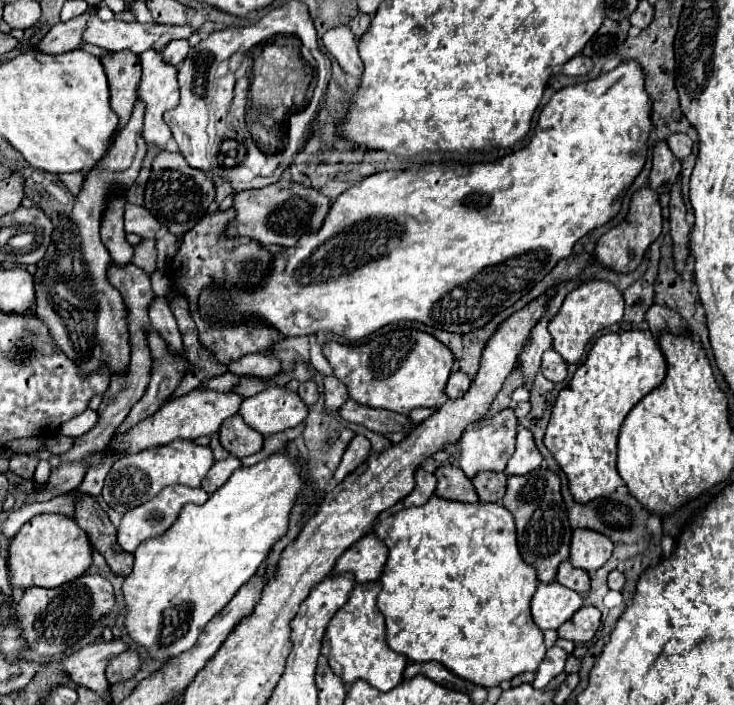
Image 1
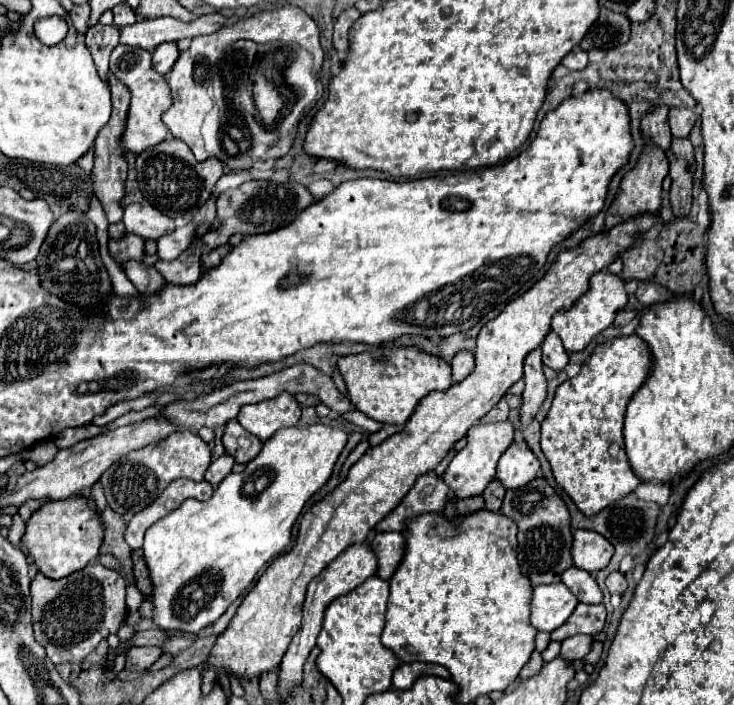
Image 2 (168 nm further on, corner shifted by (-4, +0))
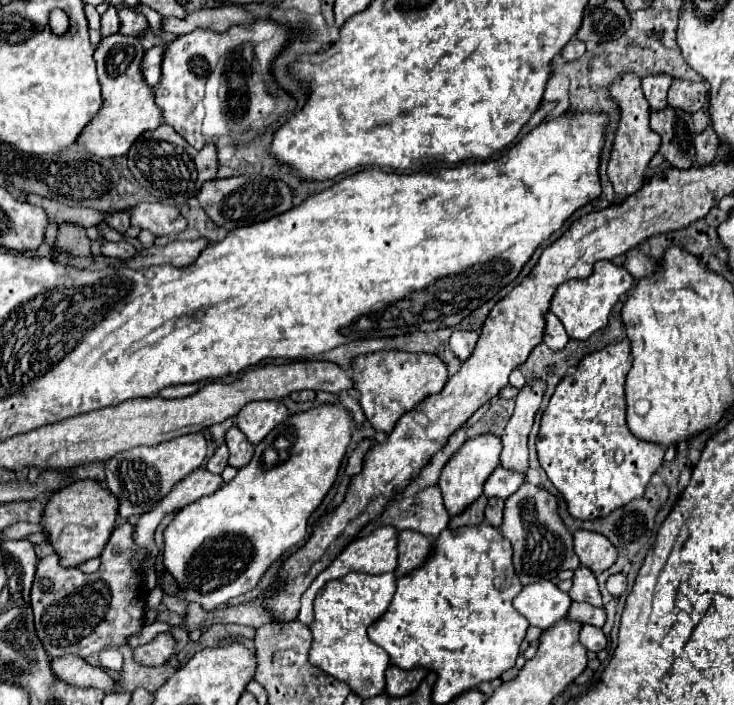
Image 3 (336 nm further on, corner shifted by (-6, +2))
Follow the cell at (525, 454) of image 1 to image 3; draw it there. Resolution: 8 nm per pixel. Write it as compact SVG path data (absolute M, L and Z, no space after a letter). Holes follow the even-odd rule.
M497 466L495 472L487 478L485 482L485 494L491 496L499 496L503 500L507 500L511 494L515 494L519 490L519 486L525 482L525 476L521 472Z

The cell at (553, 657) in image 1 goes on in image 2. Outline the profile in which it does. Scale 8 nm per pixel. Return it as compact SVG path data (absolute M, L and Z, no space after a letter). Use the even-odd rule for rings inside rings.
M579 634L579 636L569 636L567 640L561 642L561 656L569 662L573 660L581 660L589 654L593 644L593 636L587 634Z

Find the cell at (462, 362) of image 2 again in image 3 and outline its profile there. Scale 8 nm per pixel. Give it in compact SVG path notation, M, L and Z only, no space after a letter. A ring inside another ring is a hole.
M455 330L451 334L451 350L461 362L465 362L471 356L471 352L477 344L477 336L479 336L479 332L461 332L461 330Z

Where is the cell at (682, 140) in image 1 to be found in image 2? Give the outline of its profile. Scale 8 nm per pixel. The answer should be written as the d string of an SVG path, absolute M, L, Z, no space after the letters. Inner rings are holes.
M673 108L673 110L669 110L671 134L677 136L677 138L687 138L697 116L699 114L697 114L695 108Z

